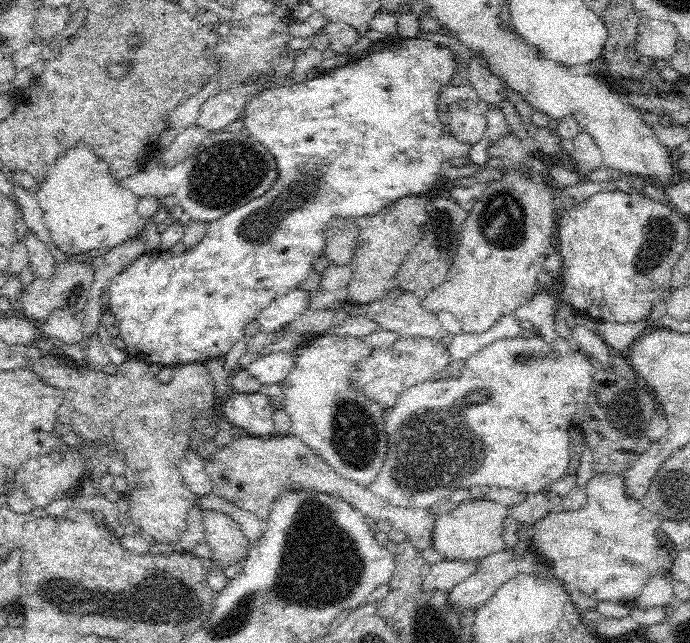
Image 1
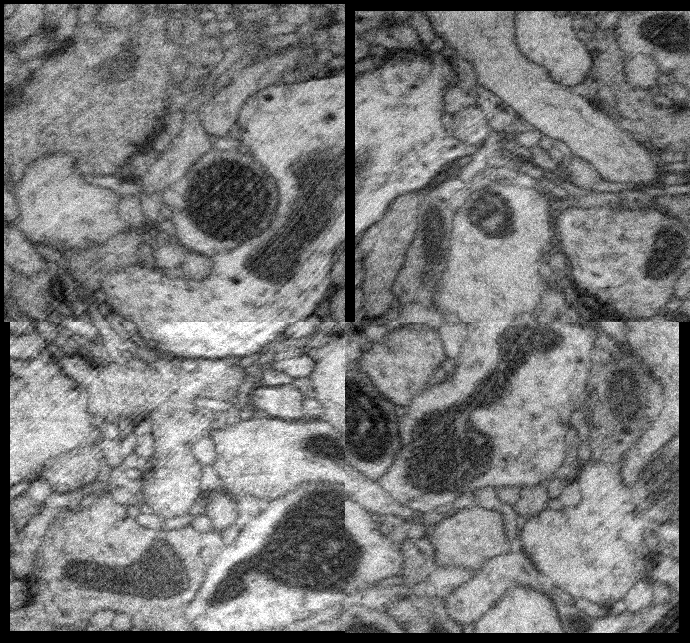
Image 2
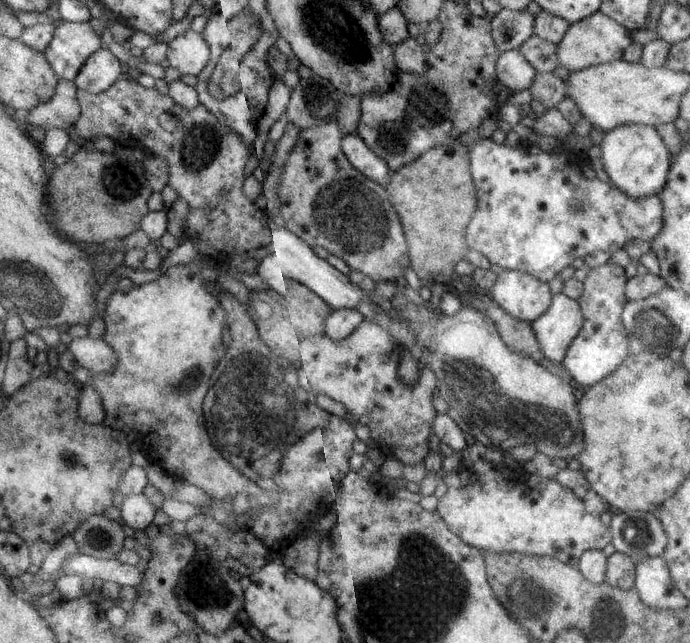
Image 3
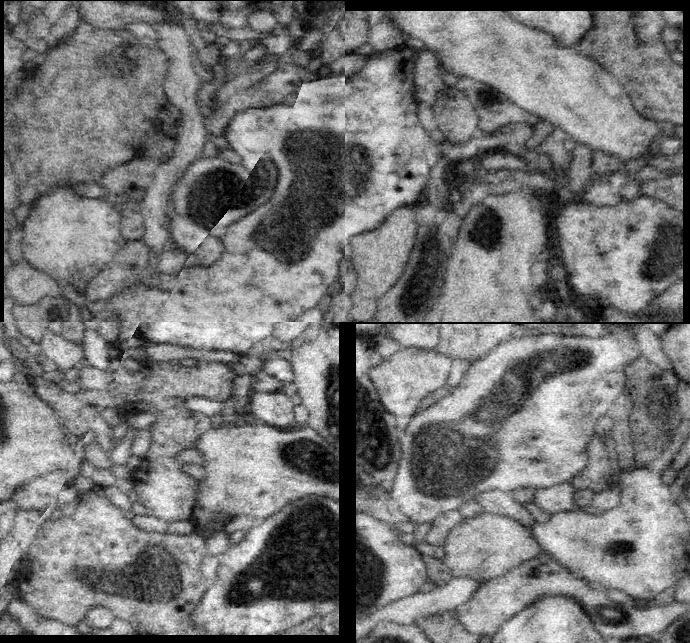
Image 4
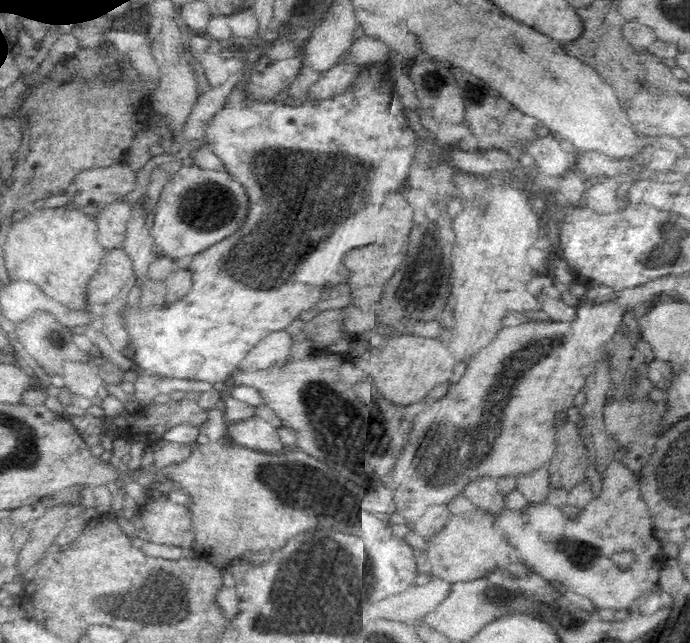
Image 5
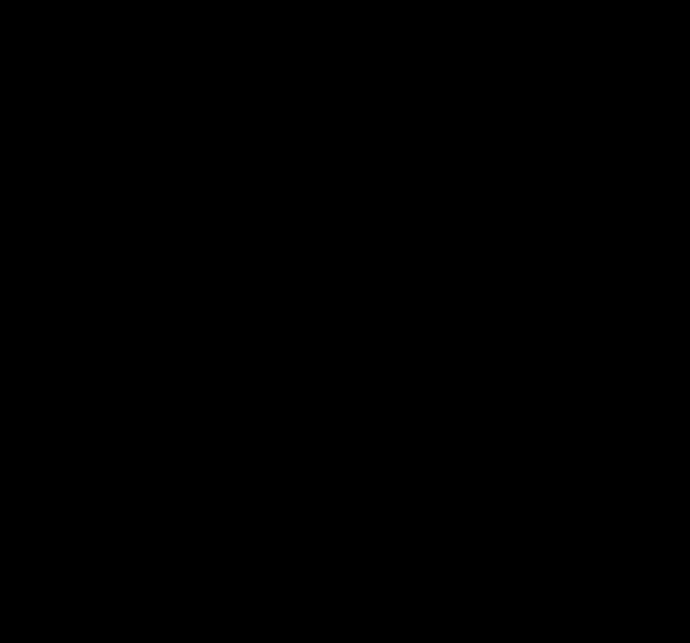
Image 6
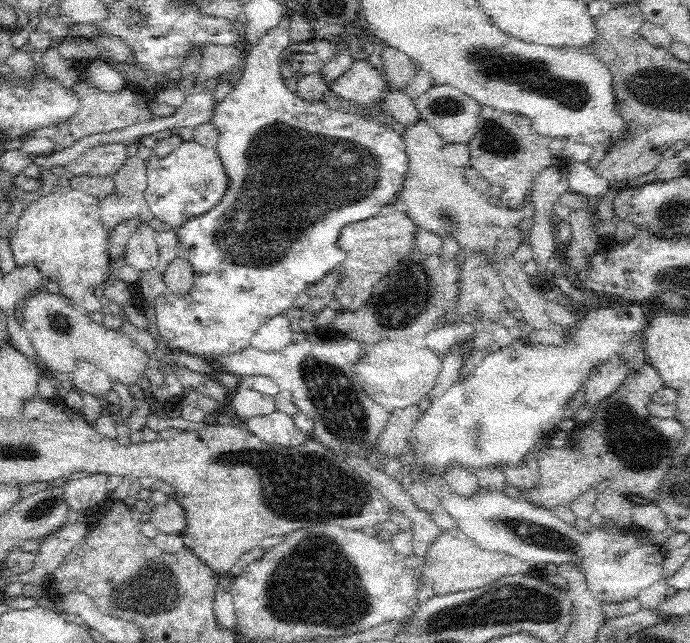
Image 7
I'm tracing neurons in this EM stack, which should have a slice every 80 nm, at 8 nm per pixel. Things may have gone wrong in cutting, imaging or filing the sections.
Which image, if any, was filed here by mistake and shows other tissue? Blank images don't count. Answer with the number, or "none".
3

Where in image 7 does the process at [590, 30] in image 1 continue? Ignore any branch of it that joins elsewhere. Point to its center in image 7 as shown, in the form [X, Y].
[547, 18]

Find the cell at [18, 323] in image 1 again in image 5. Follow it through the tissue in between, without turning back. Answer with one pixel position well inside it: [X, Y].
[5, 380]

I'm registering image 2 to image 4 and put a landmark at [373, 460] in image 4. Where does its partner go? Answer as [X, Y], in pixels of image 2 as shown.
[367, 449]

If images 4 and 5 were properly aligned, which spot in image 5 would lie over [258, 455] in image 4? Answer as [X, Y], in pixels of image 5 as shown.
[246, 477]

